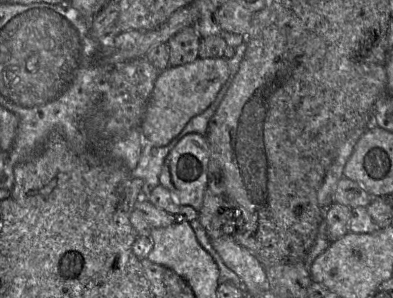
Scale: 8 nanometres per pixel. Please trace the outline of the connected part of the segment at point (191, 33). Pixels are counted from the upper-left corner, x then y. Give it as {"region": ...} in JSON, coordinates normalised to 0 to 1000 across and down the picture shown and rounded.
{"region":[[[476,87],[440,117],[425,141],[430,225],[486,211],[504,195],[511,128],[489,87]]]}

